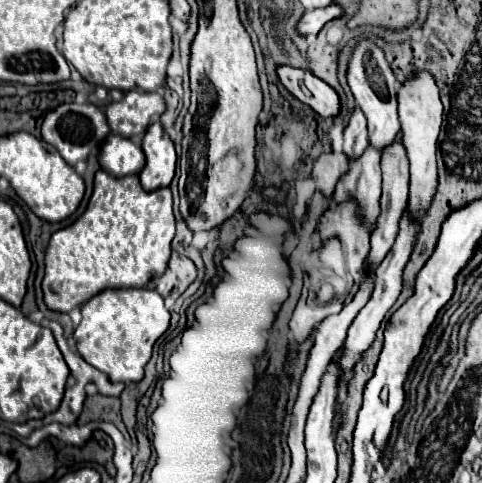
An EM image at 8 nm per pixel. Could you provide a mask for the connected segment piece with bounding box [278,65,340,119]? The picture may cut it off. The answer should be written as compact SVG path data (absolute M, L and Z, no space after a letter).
M286 65L278 67L278 77L296 99L310 105L324 119L332 119L340 113L338 93L328 83L318 79L314 73Z

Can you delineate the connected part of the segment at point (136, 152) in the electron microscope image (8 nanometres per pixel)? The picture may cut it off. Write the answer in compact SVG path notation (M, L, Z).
M110 135L100 149L100 165L114 177L138 175L146 165L146 155L142 151L142 145L134 143L132 139Z

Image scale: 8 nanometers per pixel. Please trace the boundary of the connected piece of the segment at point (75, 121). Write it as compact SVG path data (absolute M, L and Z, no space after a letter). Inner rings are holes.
M64 103L56 107L54 111L50 111L42 123L42 139L54 145L60 151L60 155L66 159L66 163L70 165L76 165L78 161L86 161L90 153L98 151L104 139L108 137L108 131L110 127L104 111L92 103L86 103L86 105Z

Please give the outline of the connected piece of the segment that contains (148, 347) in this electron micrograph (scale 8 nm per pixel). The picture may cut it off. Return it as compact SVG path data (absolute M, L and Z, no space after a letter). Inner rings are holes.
M106 289L82 305L82 323L74 331L76 349L86 363L106 373L112 383L130 383L144 377L144 365L150 361L156 339L168 329L170 313L164 307L162 297L150 289Z

